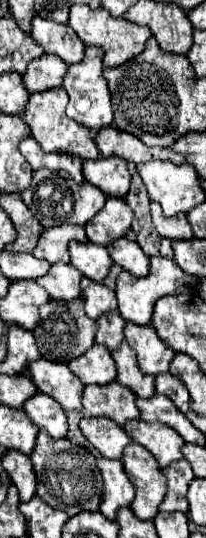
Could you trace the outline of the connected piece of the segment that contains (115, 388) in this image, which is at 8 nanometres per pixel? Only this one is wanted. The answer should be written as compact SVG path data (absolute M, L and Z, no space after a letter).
M118 381L102 387L86 385L82 393L82 407L86 417L108 417L120 425L140 417L136 395L130 389L122 387Z

